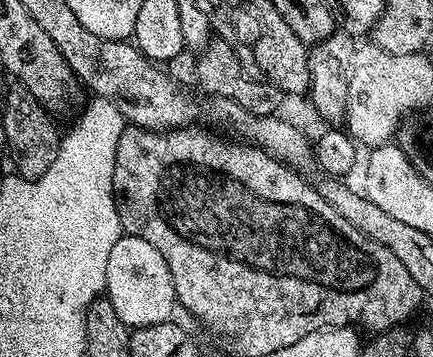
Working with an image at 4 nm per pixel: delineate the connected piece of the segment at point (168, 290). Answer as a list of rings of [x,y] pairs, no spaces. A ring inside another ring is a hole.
[[[124,234],[111,247],[107,259],[106,296],[131,329],[170,320],[177,309],[174,283],[167,261],[151,243],[139,236]]]

